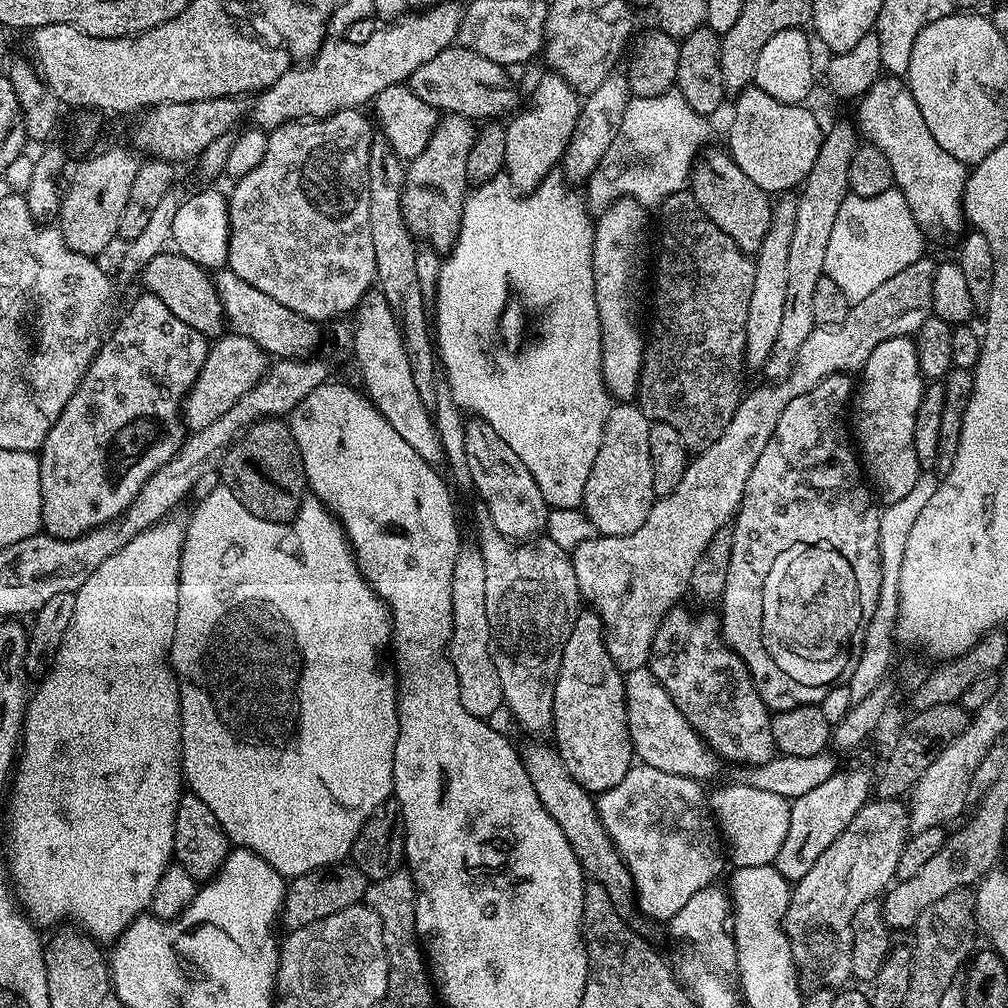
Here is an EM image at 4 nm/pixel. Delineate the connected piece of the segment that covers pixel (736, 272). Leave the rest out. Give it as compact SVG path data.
M685 190L678 194L670 194L670 198L666 198L659 204L658 212L660 212L660 261L656 264L656 317L652 320L652 332L650 328L650 335L644 346L644 361L640 371L640 384L636 387L635 399L639 403L642 414L646 414L649 422L674 426L674 430L678 430L678 438L682 438L685 448L689 453L695 454L706 450L711 444L718 442L718 438L722 438L722 430L726 430L726 426L730 426L730 418L734 418L736 407L739 406L742 399L740 383L744 380L744 372L746 373L744 362L746 314L750 310L750 294L754 290L756 265L753 257L749 253L743 252L734 242L734 238L722 234L722 230L718 230L718 226L714 226L714 222L710 222L710 218L706 218L702 206L698 206L691 191Z

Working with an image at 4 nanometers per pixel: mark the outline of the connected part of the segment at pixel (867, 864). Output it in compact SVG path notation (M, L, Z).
M869 799L868 803L862 806L862 810L854 814L850 826L846 826L846 830L842 830L842 834L838 834L838 838L834 838L830 846L826 846L818 862L814 862L813 868L807 872L806 878L795 881L782 927L792 947L796 974L800 978L801 985L812 990L815 988L836 990L852 980L850 958L854 954L852 933L854 910L858 910L862 902L879 897L893 883L898 866L898 854L902 854L902 846L909 834L908 806L903 799Z

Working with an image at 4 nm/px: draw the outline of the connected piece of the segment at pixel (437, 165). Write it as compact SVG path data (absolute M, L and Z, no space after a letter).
M444 114L437 119L436 129L418 158L407 161L405 186L401 194L402 214L412 235L437 250L451 249L460 229L464 197L470 191L466 158L474 146L478 128L466 116Z

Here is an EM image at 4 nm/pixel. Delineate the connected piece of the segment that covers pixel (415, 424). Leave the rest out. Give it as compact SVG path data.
M369 290L360 299L354 313L356 325L350 328L350 349L356 355L360 376L364 379L363 389L372 404L398 430L410 447L421 455L426 463L440 466L445 463L444 444L440 440L433 413L422 406L418 391L414 388L410 361L406 358L402 334L396 324L395 316L379 290Z

